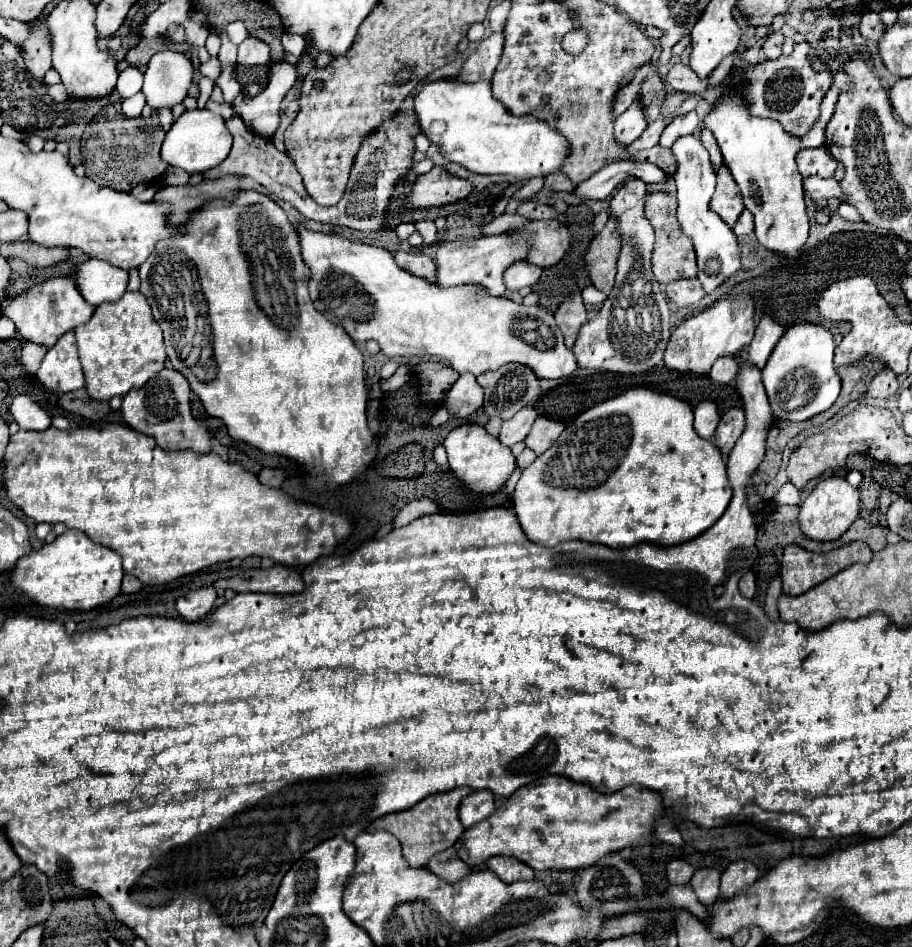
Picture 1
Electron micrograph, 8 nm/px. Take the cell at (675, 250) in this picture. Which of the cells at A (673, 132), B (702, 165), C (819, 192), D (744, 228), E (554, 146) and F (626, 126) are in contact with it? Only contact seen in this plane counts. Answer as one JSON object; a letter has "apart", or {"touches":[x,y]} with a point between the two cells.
{"A":"apart","B":{"touches":[686,234]},"C":"apart","D":"apart","E":"apart","F":"apart"}

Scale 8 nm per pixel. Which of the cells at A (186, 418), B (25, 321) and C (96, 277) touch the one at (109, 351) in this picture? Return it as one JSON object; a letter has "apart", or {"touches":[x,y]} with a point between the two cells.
{"A":{"touches":[145,382]},"B":{"touches":[85,322]},"C":{"touches":[112,300]}}

